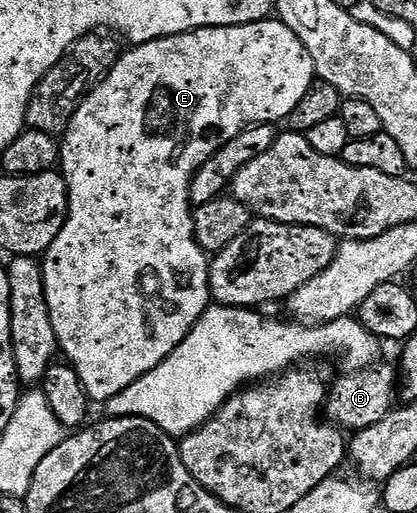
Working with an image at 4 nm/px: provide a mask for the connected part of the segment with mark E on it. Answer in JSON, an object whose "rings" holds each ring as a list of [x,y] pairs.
{"rings":[[[269,18],[253,24],[199,28],[193,32],[164,36],[154,42],[129,47],[108,71],[107,76],[84,97],[60,144],[58,168],[68,187],[68,217],[62,230],[58,230],[58,238],[54,238],[54,242],[50,242],[50,246],[44,251],[42,267],[46,306],[50,310],[50,326],[54,326],[59,351],[68,355],[67,363],[77,372],[89,401],[107,402],[114,398],[114,394],[122,394],[126,386],[138,382],[138,378],[150,374],[154,366],[163,362],[187,338],[192,327],[200,321],[202,314],[210,306],[210,256],[196,240],[192,221],[194,209],[190,202],[190,182],[194,174],[198,174],[202,162],[210,162],[210,158],[214,158],[214,154],[218,154],[218,150],[222,150],[222,146],[226,146],[230,138],[238,138],[238,134],[256,124],[279,125],[287,121],[288,116],[306,98],[317,80],[314,58],[310,58],[298,34],[294,34],[294,30],[290,30],[290,26],[286,26],[279,18]]]}

